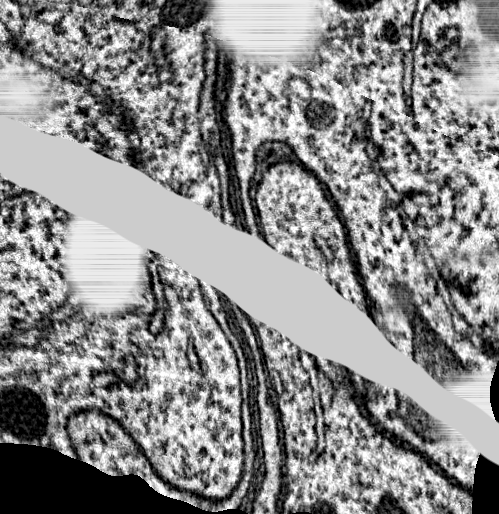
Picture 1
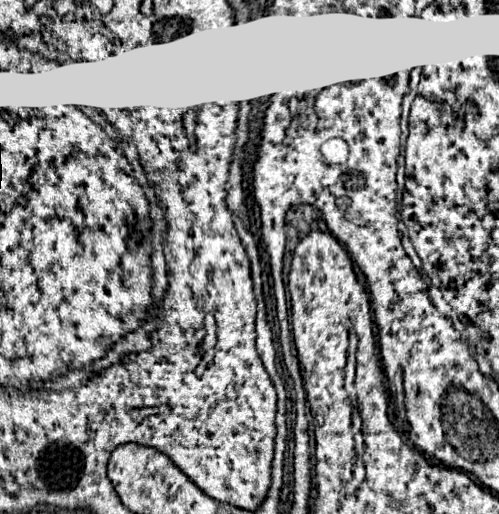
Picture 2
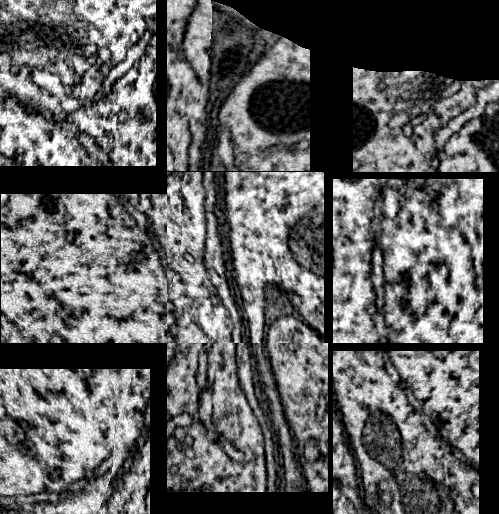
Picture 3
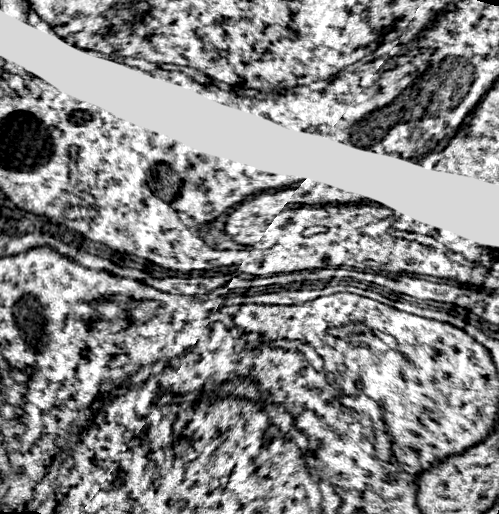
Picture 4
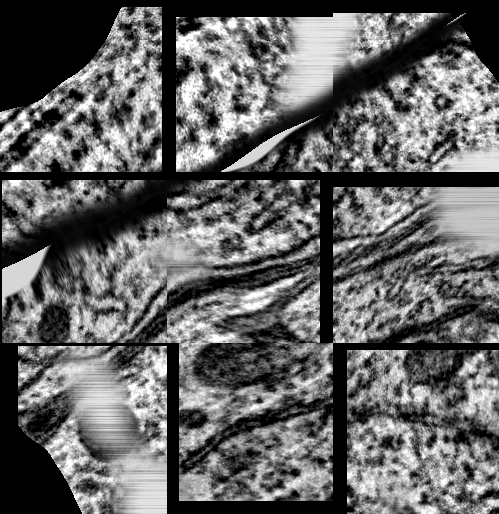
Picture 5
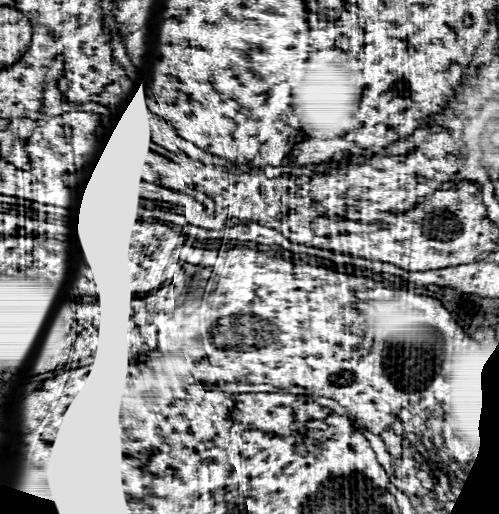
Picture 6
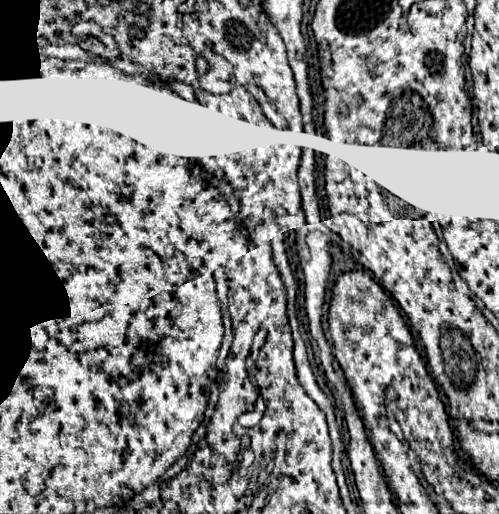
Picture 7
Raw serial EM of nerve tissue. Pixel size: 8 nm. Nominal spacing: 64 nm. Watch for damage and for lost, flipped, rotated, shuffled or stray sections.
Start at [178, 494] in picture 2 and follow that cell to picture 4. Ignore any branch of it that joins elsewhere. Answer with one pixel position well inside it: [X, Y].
[458, 491]

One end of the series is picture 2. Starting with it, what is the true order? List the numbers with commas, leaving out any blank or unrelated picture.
2, 1, 4, 6, 3, 5, 7

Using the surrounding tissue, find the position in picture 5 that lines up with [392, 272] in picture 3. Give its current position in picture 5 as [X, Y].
[296, 415]

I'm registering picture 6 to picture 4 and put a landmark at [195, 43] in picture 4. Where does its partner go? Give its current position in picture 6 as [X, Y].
[249, 412]

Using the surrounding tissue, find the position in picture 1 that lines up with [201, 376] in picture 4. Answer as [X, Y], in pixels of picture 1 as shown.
[158, 155]

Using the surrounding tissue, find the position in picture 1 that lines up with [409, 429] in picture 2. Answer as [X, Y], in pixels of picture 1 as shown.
[362, 401]

